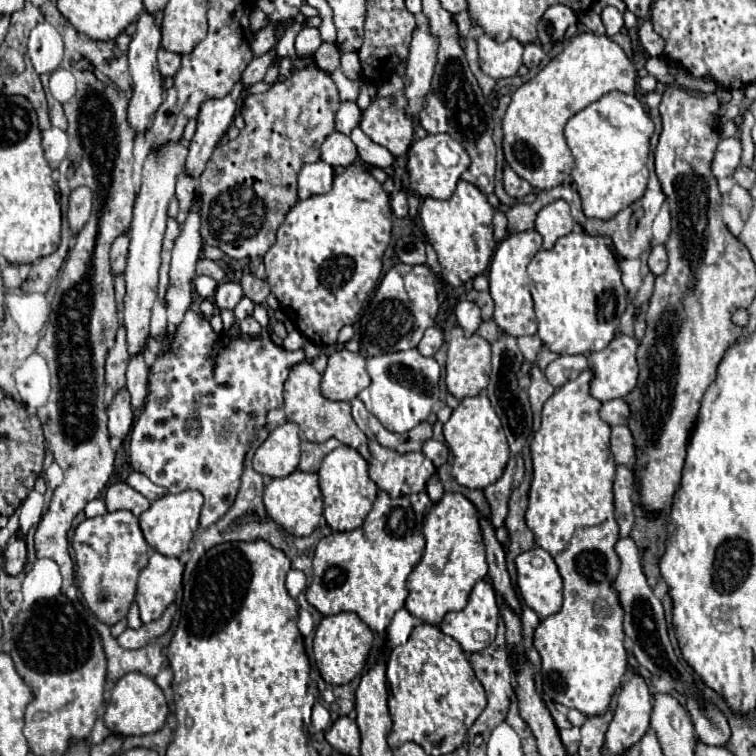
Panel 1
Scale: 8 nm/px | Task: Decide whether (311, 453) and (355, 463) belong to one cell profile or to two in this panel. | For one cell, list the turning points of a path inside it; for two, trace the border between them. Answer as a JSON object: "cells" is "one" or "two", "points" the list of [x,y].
{"cells":"two","points":[[317,473],[319,471],[323,458],[325,458],[325,456],[327,456],[329,452],[335,450],[335,448],[341,446],[342,443]]}

